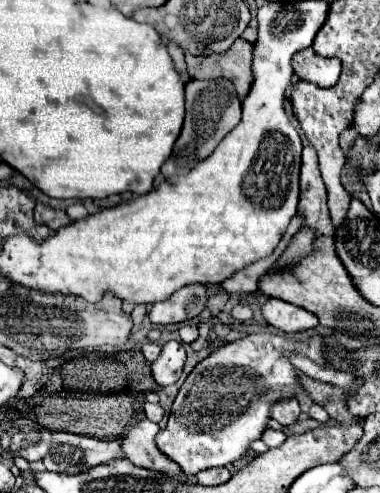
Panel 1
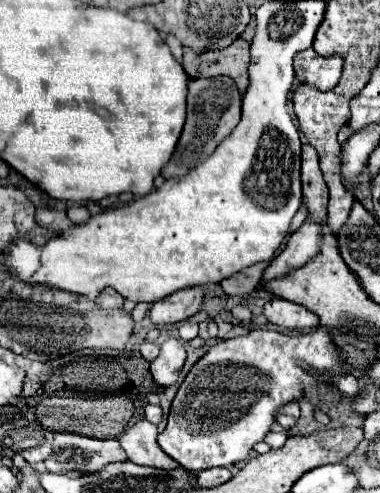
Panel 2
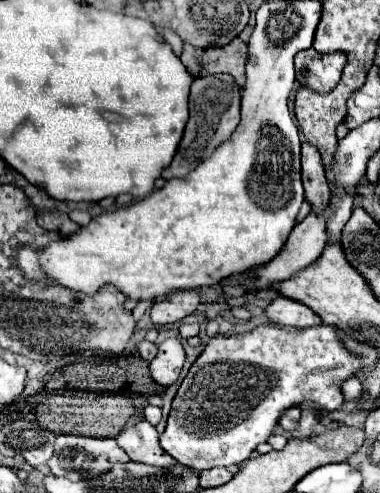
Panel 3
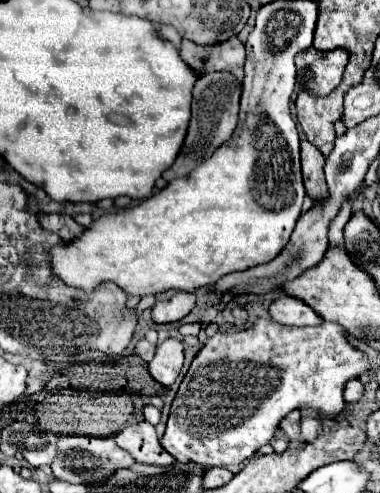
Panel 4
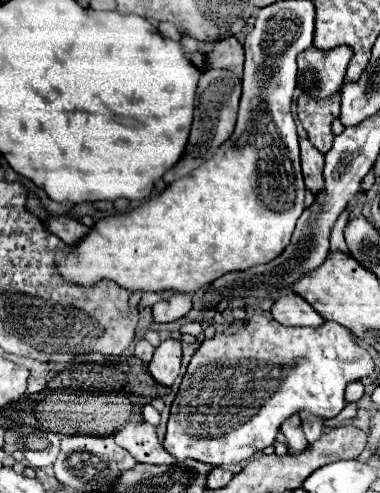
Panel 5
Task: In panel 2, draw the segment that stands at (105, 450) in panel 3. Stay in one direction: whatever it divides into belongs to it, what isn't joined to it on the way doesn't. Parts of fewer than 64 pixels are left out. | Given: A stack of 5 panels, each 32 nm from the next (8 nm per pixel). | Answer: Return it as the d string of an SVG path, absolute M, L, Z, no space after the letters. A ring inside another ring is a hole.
M54 434L52 454L44 462L48 470L56 472L60 468L66 476L82 476L84 472L96 472L110 462L126 460L124 450L118 440L98 440L78 434Z

